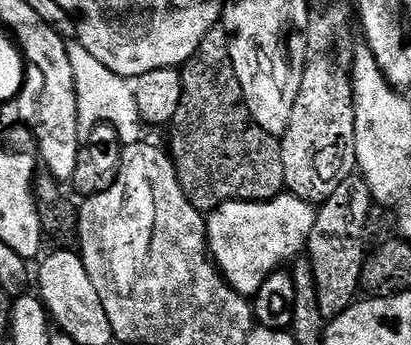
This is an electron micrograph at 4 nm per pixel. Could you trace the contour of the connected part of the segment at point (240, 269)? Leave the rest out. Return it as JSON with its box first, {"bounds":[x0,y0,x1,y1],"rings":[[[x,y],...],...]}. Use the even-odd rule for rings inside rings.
{"bounds":[206,192,316,298],"rings":[[[288,192],[275,196],[272,200],[229,200],[219,204],[206,217],[208,252],[211,253],[212,260],[222,272],[227,284],[242,296],[253,298],[265,278],[276,271],[278,266],[284,265],[281,263],[293,257],[297,252],[304,251],[316,221],[316,211],[314,205]]]}

